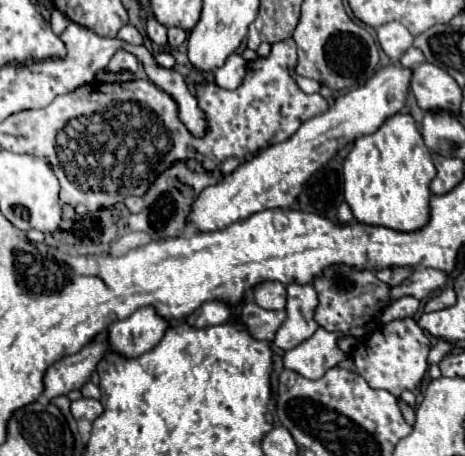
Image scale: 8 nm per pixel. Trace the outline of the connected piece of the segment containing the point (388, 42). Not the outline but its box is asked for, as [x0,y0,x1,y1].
[377,21,413,61]

